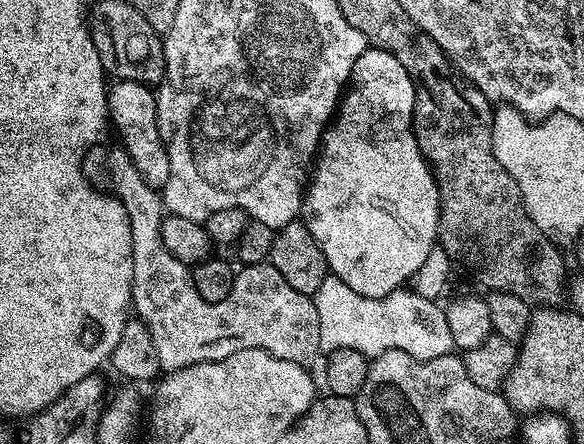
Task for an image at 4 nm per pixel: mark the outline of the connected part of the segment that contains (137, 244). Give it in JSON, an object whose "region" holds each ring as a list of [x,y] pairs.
{"region":[[[97,144],[88,151],[83,158],[83,167],[88,174],[104,173],[105,176],[111,177],[110,188],[129,215],[129,231],[133,235],[131,303],[138,320],[144,321],[149,327],[149,335],[153,335],[153,347],[157,347],[160,370],[184,369],[197,363],[220,361],[242,349],[260,349],[277,359],[289,359],[302,366],[313,360],[315,353],[320,352],[319,320],[314,300],[308,294],[289,287],[277,267],[264,263],[242,266],[236,272],[233,291],[229,291],[229,295],[221,299],[221,303],[205,303],[205,299],[197,295],[197,287],[193,287],[189,266],[181,263],[181,259],[169,255],[169,247],[165,247],[161,239],[161,223],[165,210],[160,190],[149,187],[149,183],[145,183],[141,175],[137,175],[133,159],[129,159],[122,147],[103,148],[102,144]]]}

